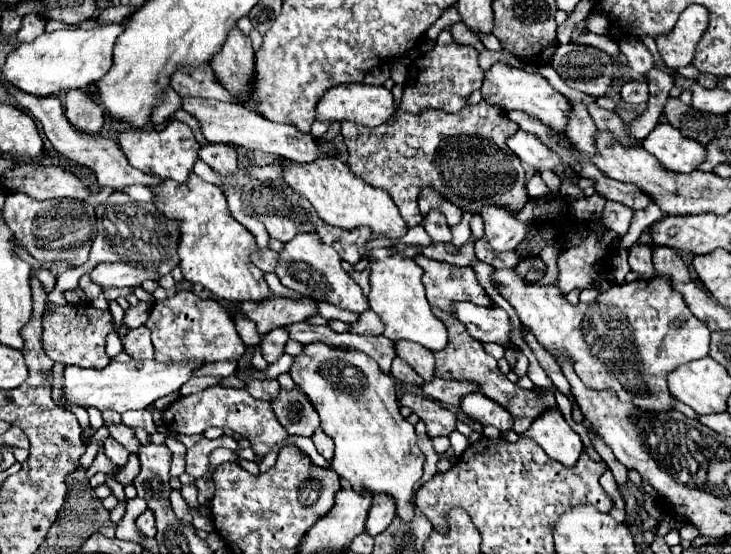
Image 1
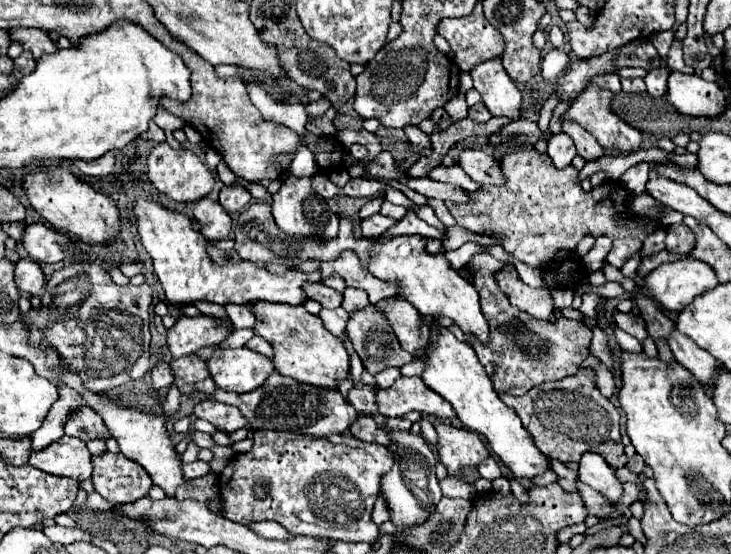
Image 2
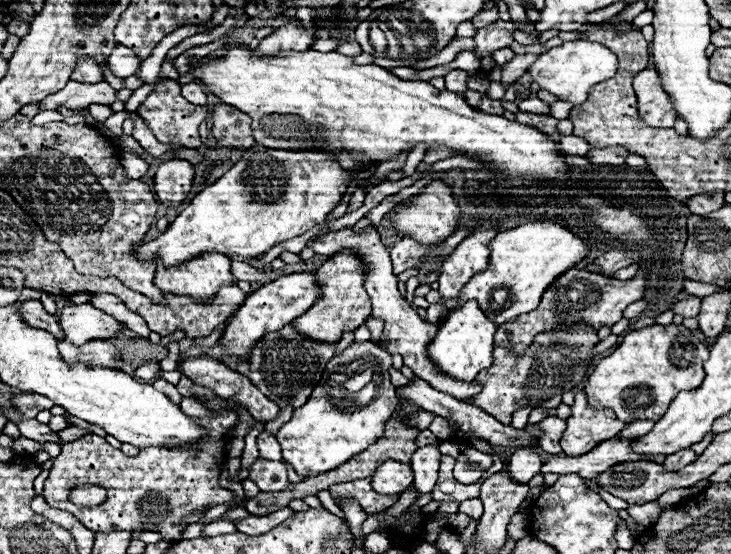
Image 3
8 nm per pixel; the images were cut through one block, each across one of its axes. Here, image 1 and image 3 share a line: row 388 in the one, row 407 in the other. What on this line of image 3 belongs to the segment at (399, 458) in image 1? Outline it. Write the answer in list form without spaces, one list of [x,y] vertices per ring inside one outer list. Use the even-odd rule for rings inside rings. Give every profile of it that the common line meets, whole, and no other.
[[[370,340],[352,342],[344,352],[336,354],[328,362],[310,400],[292,412],[290,422],[284,424],[276,436],[282,446],[284,460],[292,464],[300,476],[328,472],[344,464],[344,460],[352,458],[356,452],[362,452],[384,434],[384,426],[398,406],[396,388],[390,384],[390,366],[392,356]],[[362,378],[366,378],[366,382],[362,382]],[[366,384],[374,384],[376,394],[368,404],[360,404],[356,394]]]

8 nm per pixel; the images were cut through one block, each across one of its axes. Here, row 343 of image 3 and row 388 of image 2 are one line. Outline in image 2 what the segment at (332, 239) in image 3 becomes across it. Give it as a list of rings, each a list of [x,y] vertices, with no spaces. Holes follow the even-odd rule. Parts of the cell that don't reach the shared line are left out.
[[[400,376],[390,388],[376,392],[378,412],[384,416],[404,416],[418,410],[436,418],[454,418],[452,406],[436,392],[432,392],[418,376]]]

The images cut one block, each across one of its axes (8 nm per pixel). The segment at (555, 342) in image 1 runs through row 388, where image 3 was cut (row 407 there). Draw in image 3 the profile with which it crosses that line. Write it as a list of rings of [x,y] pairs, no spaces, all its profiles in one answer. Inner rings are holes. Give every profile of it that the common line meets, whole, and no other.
[[[678,324],[648,326],[624,334],[620,346],[604,358],[588,376],[584,392],[592,408],[614,408],[624,422],[660,420],[672,400],[682,390],[698,388],[704,380],[704,360],[708,360],[708,344],[698,340],[688,328]]]

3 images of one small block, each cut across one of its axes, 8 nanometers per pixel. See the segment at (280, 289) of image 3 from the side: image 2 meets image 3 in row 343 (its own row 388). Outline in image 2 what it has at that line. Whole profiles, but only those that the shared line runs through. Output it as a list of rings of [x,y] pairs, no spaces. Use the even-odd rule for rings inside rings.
[[[248,348],[216,350],[208,360],[208,370],[218,388],[226,392],[252,392],[260,388],[274,372],[270,358]]]

